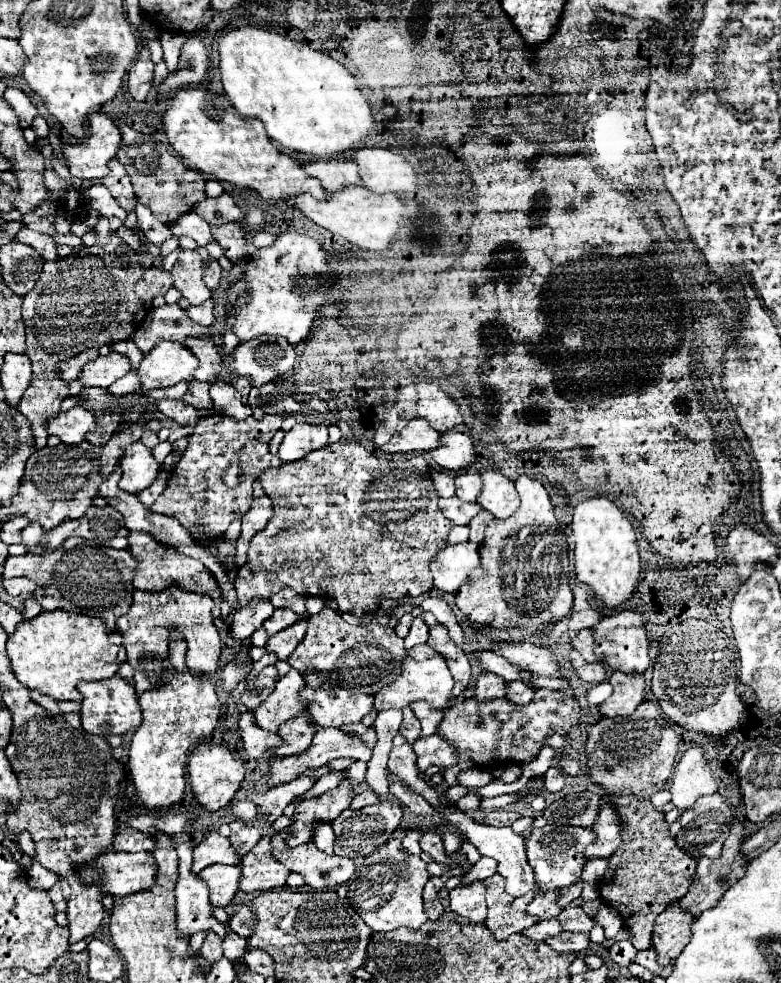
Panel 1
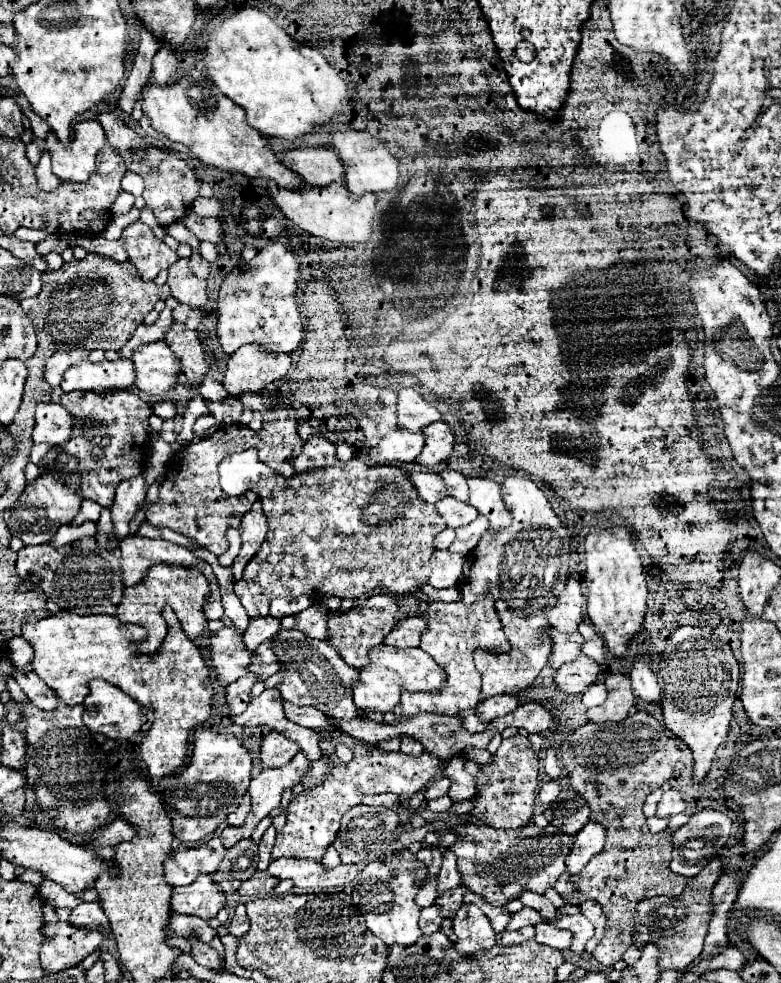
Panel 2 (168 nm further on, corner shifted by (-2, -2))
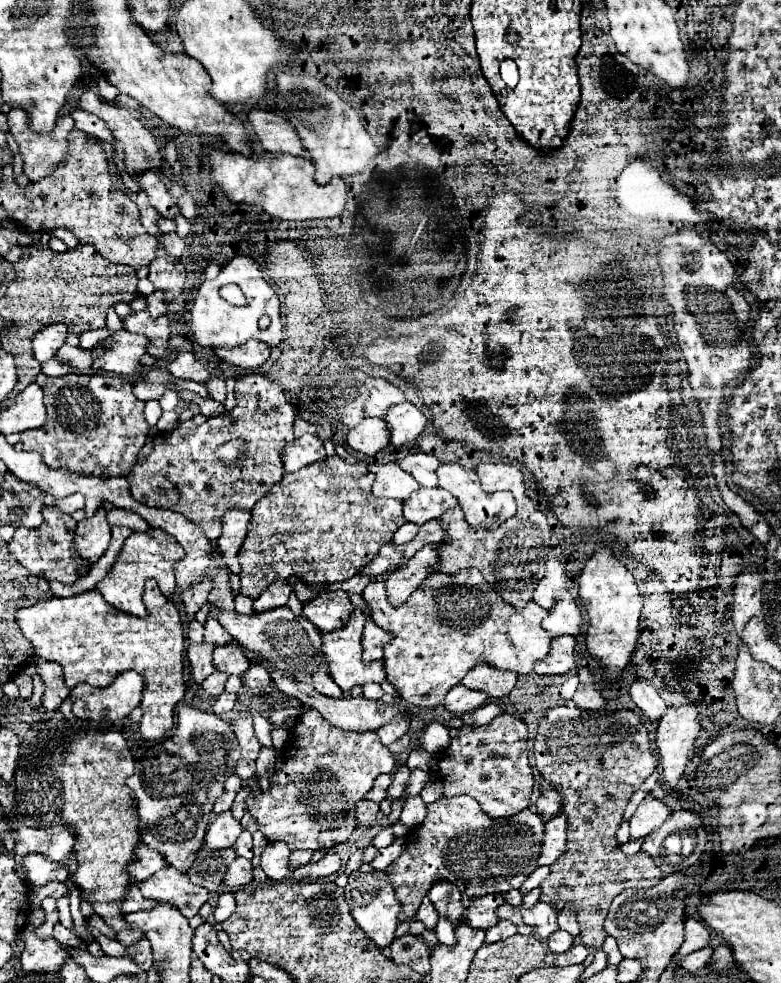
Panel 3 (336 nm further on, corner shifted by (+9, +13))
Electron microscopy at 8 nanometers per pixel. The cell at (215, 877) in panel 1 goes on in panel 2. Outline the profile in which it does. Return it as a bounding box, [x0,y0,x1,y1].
[170,875,226,921]

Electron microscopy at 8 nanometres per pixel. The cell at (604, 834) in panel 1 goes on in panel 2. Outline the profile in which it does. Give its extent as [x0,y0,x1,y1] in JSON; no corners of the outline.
[566,823,606,875]

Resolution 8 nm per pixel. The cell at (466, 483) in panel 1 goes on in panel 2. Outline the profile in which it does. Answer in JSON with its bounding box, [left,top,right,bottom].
[440,469,468,501]

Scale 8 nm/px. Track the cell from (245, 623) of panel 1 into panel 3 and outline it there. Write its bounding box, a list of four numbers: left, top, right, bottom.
[187,642,217,682]

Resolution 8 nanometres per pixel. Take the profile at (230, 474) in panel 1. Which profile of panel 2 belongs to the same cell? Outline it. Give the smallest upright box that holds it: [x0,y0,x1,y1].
[220,448,444,617]

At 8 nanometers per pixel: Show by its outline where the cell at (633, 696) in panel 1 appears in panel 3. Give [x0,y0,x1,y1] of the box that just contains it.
[573,668,605,711]

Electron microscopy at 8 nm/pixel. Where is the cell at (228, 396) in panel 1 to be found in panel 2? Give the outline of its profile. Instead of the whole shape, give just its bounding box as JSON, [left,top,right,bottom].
[196,377,228,401]

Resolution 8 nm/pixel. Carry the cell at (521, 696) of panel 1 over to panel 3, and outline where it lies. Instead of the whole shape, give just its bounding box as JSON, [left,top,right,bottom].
[445,684,487,714]

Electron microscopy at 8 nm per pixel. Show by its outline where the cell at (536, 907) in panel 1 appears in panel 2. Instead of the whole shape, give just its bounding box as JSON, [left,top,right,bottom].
[506,907,542,931]

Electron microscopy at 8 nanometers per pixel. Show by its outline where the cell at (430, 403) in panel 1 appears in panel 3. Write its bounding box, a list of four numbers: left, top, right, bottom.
[365,376,407,418]

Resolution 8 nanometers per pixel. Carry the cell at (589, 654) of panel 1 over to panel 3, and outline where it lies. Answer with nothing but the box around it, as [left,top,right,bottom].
[363,568,551,706]

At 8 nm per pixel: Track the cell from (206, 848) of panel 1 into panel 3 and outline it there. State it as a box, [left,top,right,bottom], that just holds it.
[129,844,169,882]

